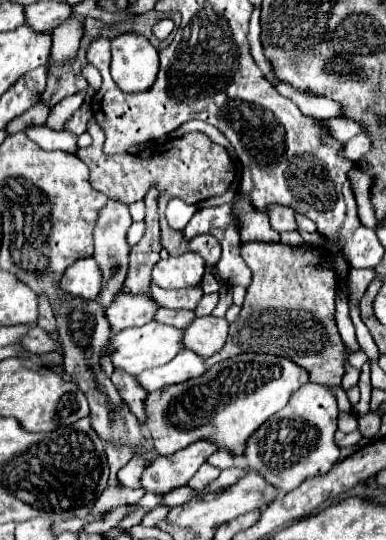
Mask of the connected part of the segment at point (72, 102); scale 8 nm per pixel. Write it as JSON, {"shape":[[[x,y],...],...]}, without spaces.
{"shape":[[[77,92],[77,94],[71,94],[71,96],[65,96],[49,114],[47,118],[47,126],[53,128],[53,130],[59,130],[63,126],[63,122],[67,122],[71,118],[71,114],[83,104],[85,100],[85,92]]]}

